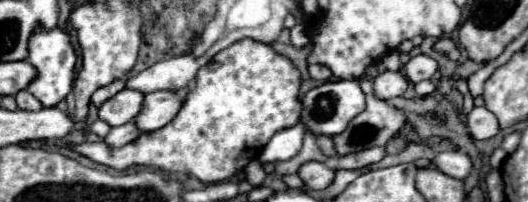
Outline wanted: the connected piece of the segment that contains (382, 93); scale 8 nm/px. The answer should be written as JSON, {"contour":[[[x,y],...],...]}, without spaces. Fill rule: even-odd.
{"contour":[[[384,71],[374,79],[374,95],[378,99],[400,97],[408,87],[408,79],[402,71]]]}

